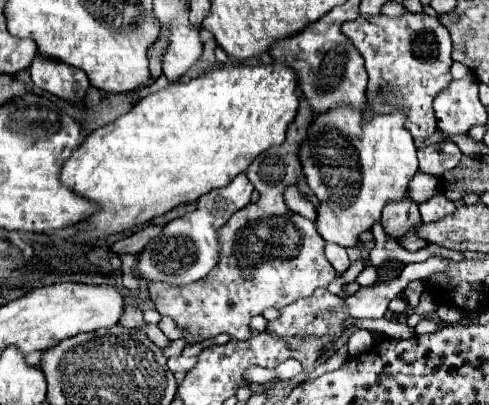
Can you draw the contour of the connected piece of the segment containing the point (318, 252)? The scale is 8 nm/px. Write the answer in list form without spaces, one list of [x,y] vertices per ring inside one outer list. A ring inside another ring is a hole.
[[[299,91],[299,113],[289,125],[285,143],[261,153],[247,169],[247,177],[261,197],[257,203],[249,203],[241,211],[233,213],[217,231],[219,263],[209,271],[209,275],[179,287],[149,281],[151,303],[161,315],[169,315],[183,333],[181,339],[169,341],[169,345],[161,349],[167,359],[181,355],[187,345],[201,343],[221,333],[227,333],[237,341],[251,339],[251,317],[267,308],[279,310],[301,297],[309,297],[317,287],[327,287],[335,279],[335,269],[325,259],[325,241],[317,233],[315,223],[289,211],[283,201],[285,185],[295,183],[303,173],[297,159],[297,147],[299,141],[305,139],[311,117],[313,109],[303,91]]]

